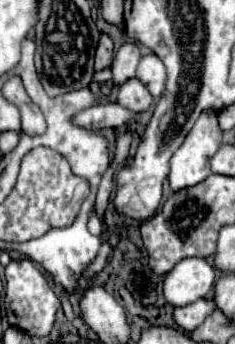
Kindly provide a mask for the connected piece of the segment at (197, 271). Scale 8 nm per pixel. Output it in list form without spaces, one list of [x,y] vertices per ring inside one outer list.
[[[185,258],[165,276],[163,296],[173,308],[187,306],[199,298],[207,298],[213,282],[215,268],[205,258]]]

